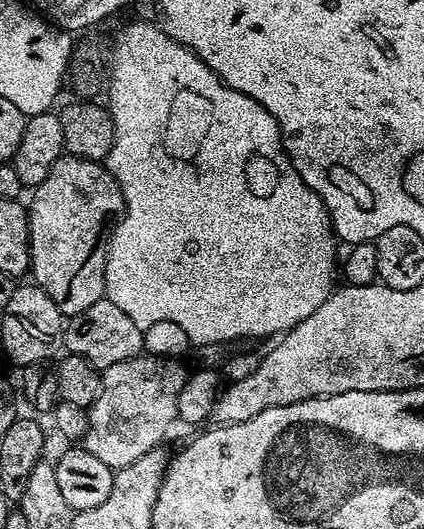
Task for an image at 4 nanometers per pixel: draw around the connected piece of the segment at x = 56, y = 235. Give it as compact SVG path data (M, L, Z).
M63 156L47 172L47 180L32 191L29 211L29 270L32 281L60 308L62 315L72 316L105 297L106 234L111 223L122 213L121 189L101 162L89 158Z

